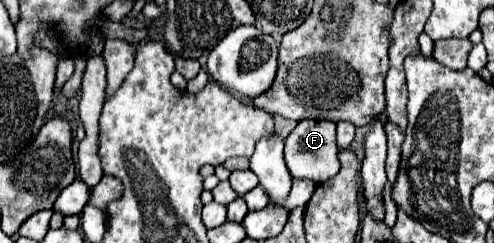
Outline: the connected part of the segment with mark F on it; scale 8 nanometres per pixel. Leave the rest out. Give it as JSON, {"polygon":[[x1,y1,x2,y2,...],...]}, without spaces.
{"polygon":[[303,120,285,138,285,162,293,178,309,178,321,184,339,172,339,148,335,142,335,122,329,120]]}

